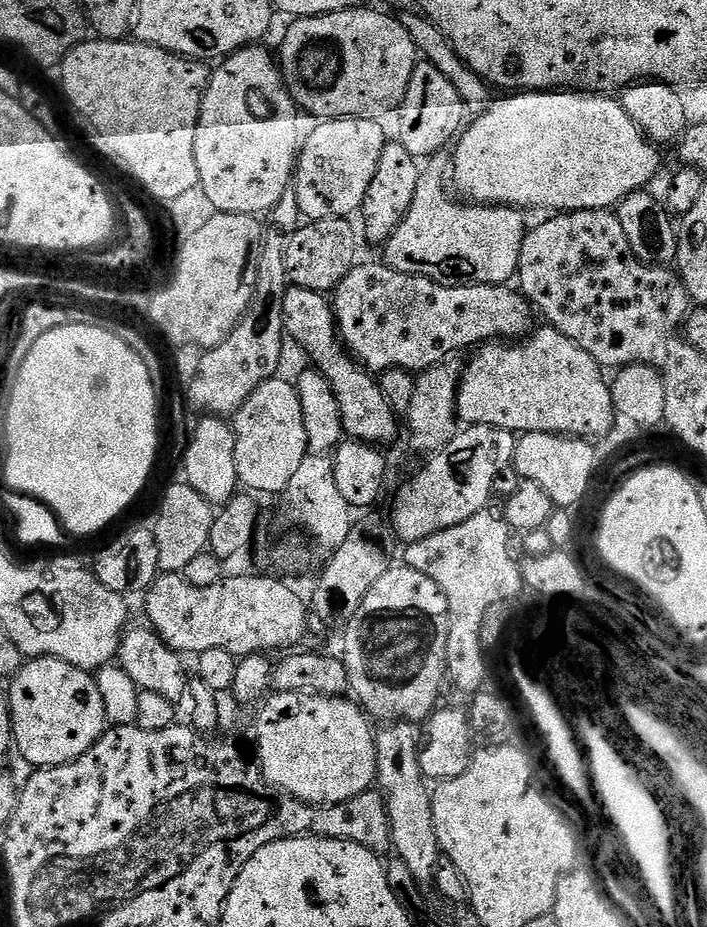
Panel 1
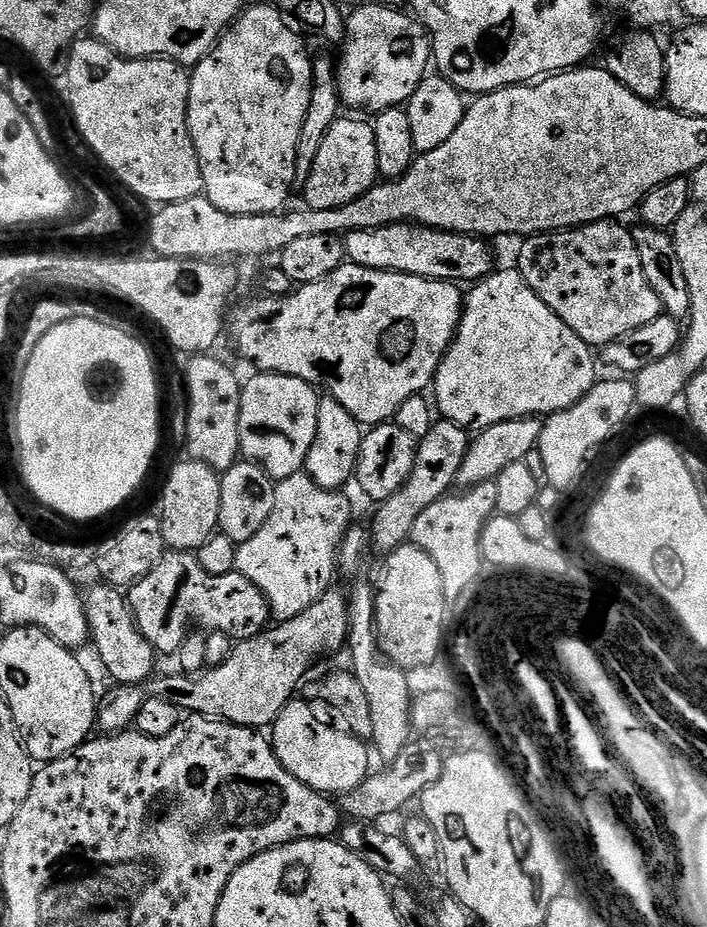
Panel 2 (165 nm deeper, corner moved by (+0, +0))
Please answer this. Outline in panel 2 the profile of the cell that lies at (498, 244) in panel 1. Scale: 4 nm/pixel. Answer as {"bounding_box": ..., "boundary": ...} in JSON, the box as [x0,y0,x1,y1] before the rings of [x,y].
{"bounding_box":[343,223,494,282],"boundary":[[[411,223],[391,224],[385,228],[371,228],[361,232],[350,232],[343,237],[345,257],[353,264],[361,264],[367,268],[377,268],[383,272],[401,272],[411,276],[421,276],[431,280],[451,280],[475,282],[483,280],[494,270],[492,252],[483,239],[466,236],[459,232],[441,232],[435,228],[413,226]]]}

